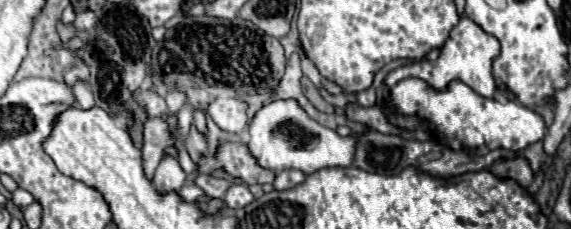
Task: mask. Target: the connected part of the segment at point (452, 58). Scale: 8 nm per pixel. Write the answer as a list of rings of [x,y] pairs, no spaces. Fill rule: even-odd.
[[[462,16],[458,26],[454,26],[448,40],[444,42],[438,60],[434,60],[434,62],[414,62],[414,64],[406,64],[406,66],[400,66],[400,68],[392,70],[386,76],[386,88],[392,88],[396,82],[400,82],[404,78],[410,78],[410,76],[426,80],[436,90],[444,90],[452,80],[460,80],[460,82],[468,84],[472,90],[476,90],[478,94],[482,94],[486,98],[492,98],[494,90],[496,90],[496,82],[494,82],[494,76],[492,76],[492,62],[498,56],[498,50],[500,50],[500,42],[492,34],[484,32],[478,24],[470,22],[470,18]]]

